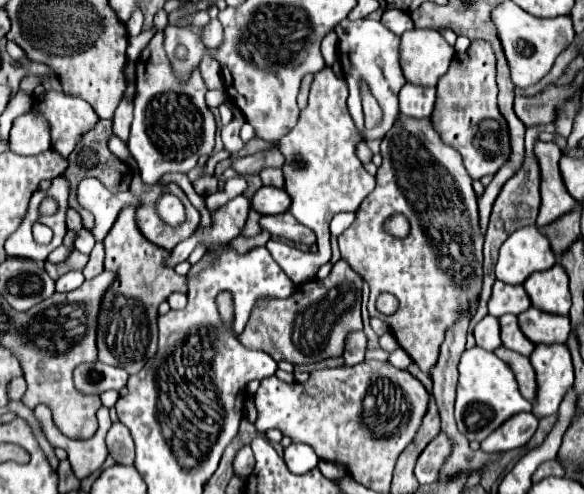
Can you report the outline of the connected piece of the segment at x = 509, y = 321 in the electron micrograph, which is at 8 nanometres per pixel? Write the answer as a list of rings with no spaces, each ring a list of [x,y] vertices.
[[[502,315],[500,329],[502,329],[502,345],[504,347],[518,351],[522,355],[530,355],[534,351],[534,343],[522,333],[516,315]]]

